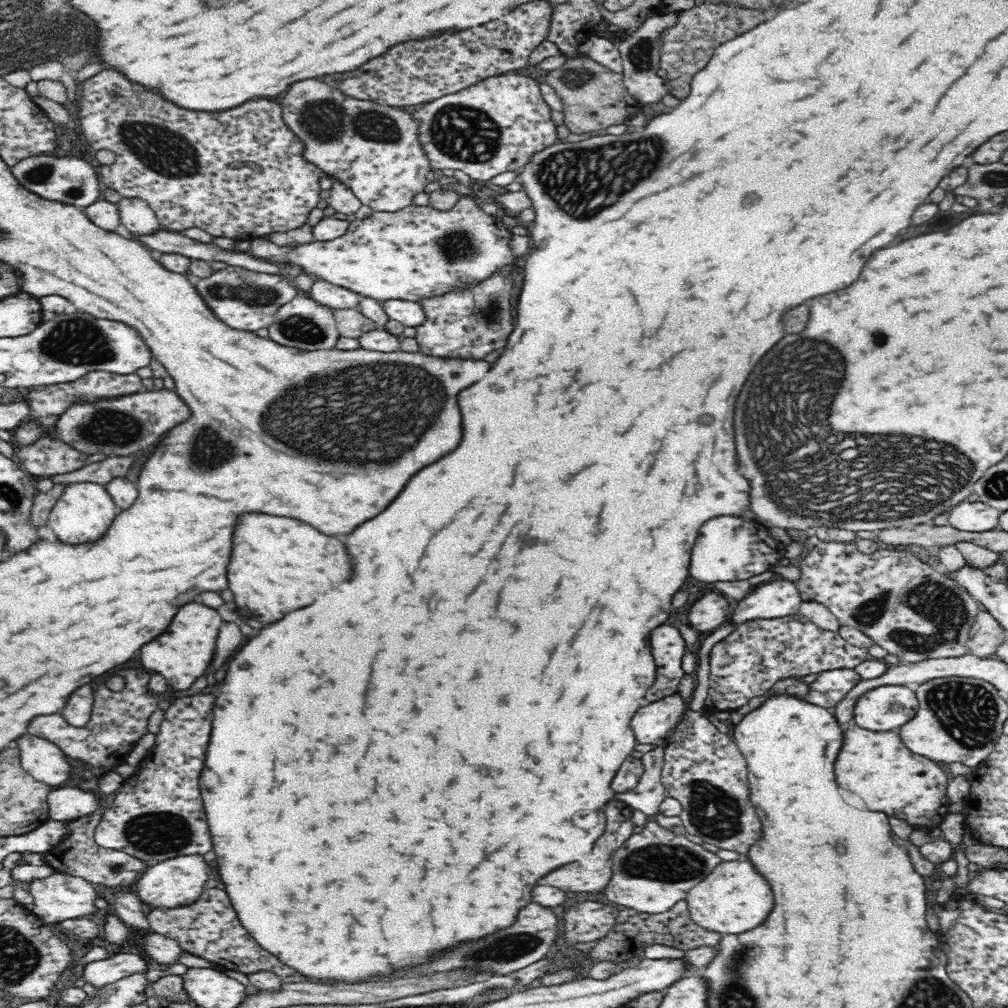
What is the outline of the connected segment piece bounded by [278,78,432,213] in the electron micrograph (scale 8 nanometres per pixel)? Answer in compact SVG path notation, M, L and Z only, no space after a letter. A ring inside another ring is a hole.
M312 78L292 84L292 86L284 92L284 96L280 96L278 100L282 105L284 123L286 123L290 127L290 130L305 144L305 159L312 164L318 165L318 168L325 172L325 174L331 174L331 176L334 176L340 182L347 184L349 189L361 200L362 205L366 204L366 206L370 206L370 208L376 212L393 213L397 210L405 209L406 206L412 205L412 198L419 192L422 192L427 185L426 174L428 174L432 168L430 163L428 163L428 157L426 157L426 153L424 153L420 141L418 141L418 125L416 125L413 116L408 114L408 112L404 112L403 108L398 109L398 107L382 106L372 101L363 101L352 97L346 98L338 89L328 86L325 82L320 82L320 80L312 80Z

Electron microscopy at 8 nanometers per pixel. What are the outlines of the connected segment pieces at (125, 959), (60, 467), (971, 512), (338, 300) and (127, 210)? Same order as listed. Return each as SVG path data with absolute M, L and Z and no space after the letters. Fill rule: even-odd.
M138 952L129 954L116 954L106 960L98 960L89 963L84 968L84 979L95 988L102 988L106 984L112 984L118 979L128 978L132 974L144 974L148 972L150 963L146 957Z
M48 435L34 444L16 447L14 454L21 469L44 478L83 468L88 458L87 454L78 452L58 439L50 439Z
M964 501L951 508L950 525L962 531L986 531L997 529L1001 511L984 502Z
M322 279L314 282L311 293L307 295L332 310L358 309L361 301L361 295L358 293L338 288L338 286Z
M121 197L116 204L120 211L119 219L132 234L152 234L161 229L154 210L145 200Z

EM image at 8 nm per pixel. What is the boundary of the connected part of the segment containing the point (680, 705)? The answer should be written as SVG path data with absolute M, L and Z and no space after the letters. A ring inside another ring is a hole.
M679 693L649 702L632 718L632 731L640 744L664 745L665 740L680 722L687 707Z

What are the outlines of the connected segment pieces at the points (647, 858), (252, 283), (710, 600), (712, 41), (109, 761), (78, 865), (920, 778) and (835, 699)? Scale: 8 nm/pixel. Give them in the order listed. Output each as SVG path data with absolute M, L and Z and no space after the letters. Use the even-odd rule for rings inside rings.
M648 816L640 833L632 833L613 856L613 873L603 890L609 902L638 912L660 914L685 900L688 891L710 874L720 858L702 845L658 824Z
M232 265L214 271L208 278L194 279L194 285L210 310L222 322L230 328L250 332L269 327L275 320L278 308L301 295L298 288L282 276L257 273L242 266Z
M706 594L692 604L688 612L688 624L697 632L714 631L728 620L730 604L720 594Z
M703 2L691 10L682 11L677 23L662 34L662 50L659 68L666 70L665 85L667 92L676 98L686 98L691 88L693 76L702 70L712 58L718 46L752 30L764 22L761 10L750 8L731 8L724 4Z
M136 668L136 670L120 670L120 676L126 678L126 685L123 691L113 693L108 688L100 688L94 694L94 704L90 720L82 727L75 727L62 716L50 714L50 716L38 716L34 722L30 722L28 732L32 736L46 739L60 747L64 754L70 758L88 762L96 768L100 768L102 773L119 763L128 756L128 753L134 745L140 740L140 737L148 733L148 718L154 710L158 710L158 700L162 697L156 697L148 693L148 680L151 674Z
M90 814L74 819L69 824L69 835L54 848L45 853L47 864L58 872L85 878L94 884L106 884L110 888L127 886L130 888L143 872L146 872L144 861L138 860L122 851L107 849L95 841L95 828L100 822L100 814Z
M850 726L844 732L844 744L836 760L836 782L842 788L858 794L868 804L868 810L886 812L888 816L906 821L911 829L916 828L920 831L930 831L940 827L943 818L949 814L949 806L952 802L947 795L947 786L950 777L944 765L906 750L906 746L902 744L896 732L870 732L858 726Z
M842 667L821 672L818 678L809 684L809 693L805 700L831 710L858 682L860 675L855 669Z

